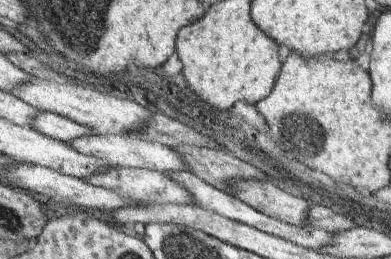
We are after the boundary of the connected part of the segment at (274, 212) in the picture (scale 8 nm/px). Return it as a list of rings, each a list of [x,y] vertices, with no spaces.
[[[254,179],[230,181],[230,191],[240,201],[244,201],[263,215],[296,226],[309,225],[308,216],[311,209],[305,196],[284,193],[282,189],[269,184],[268,181]]]

